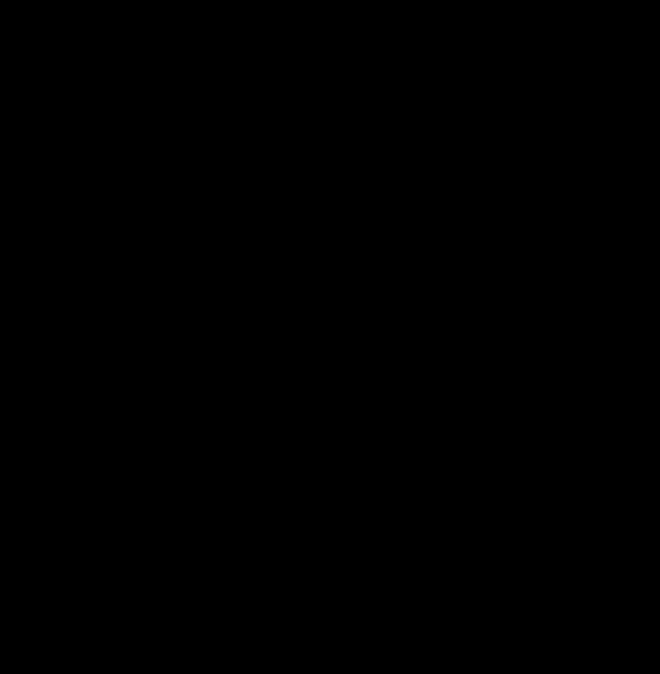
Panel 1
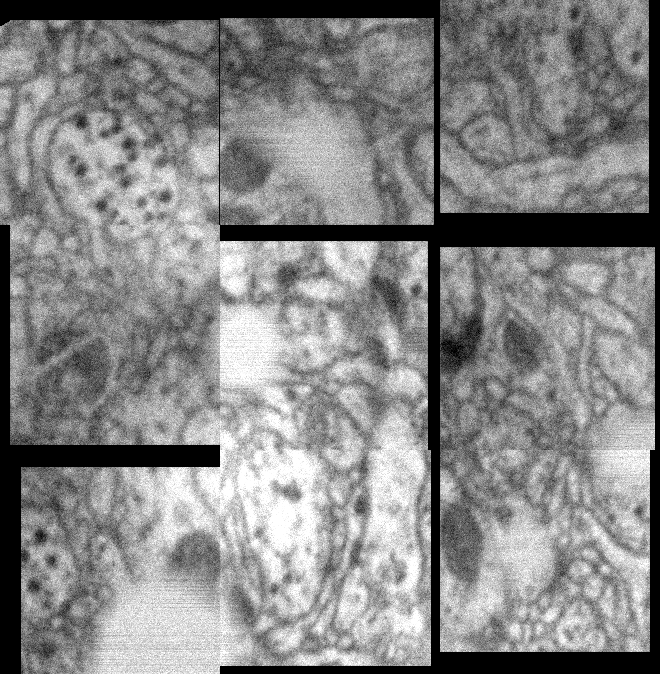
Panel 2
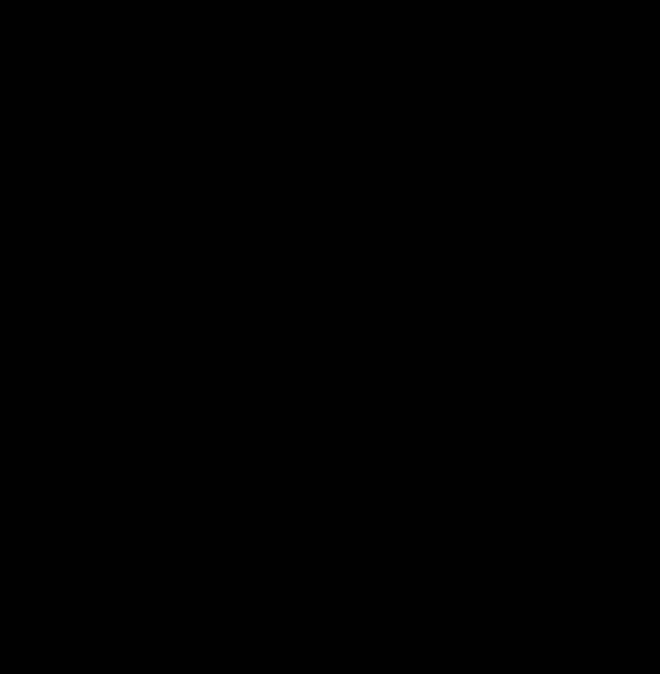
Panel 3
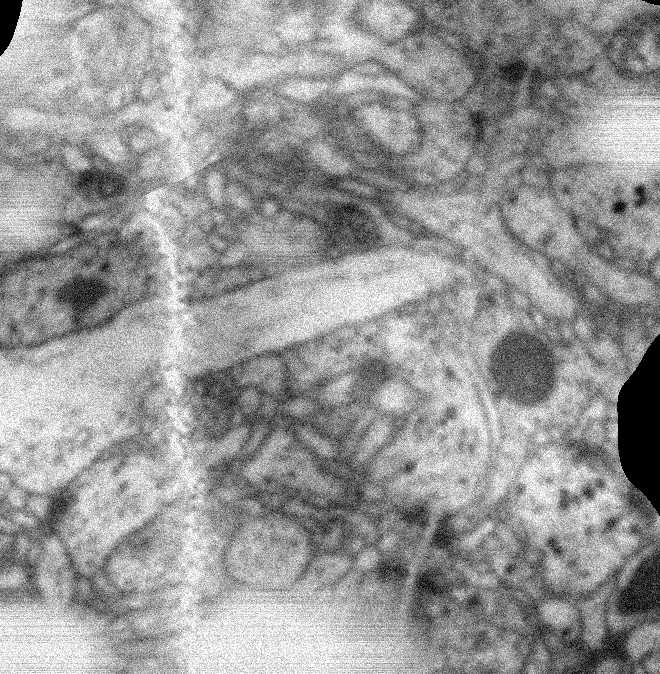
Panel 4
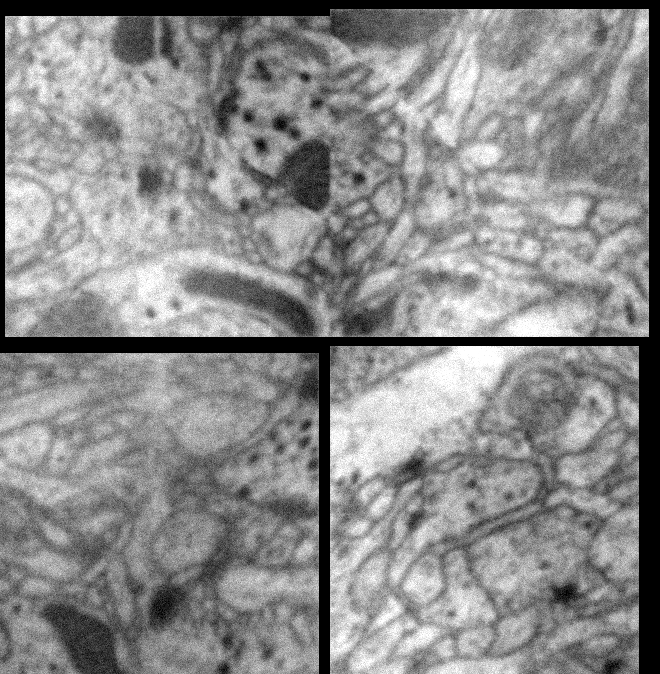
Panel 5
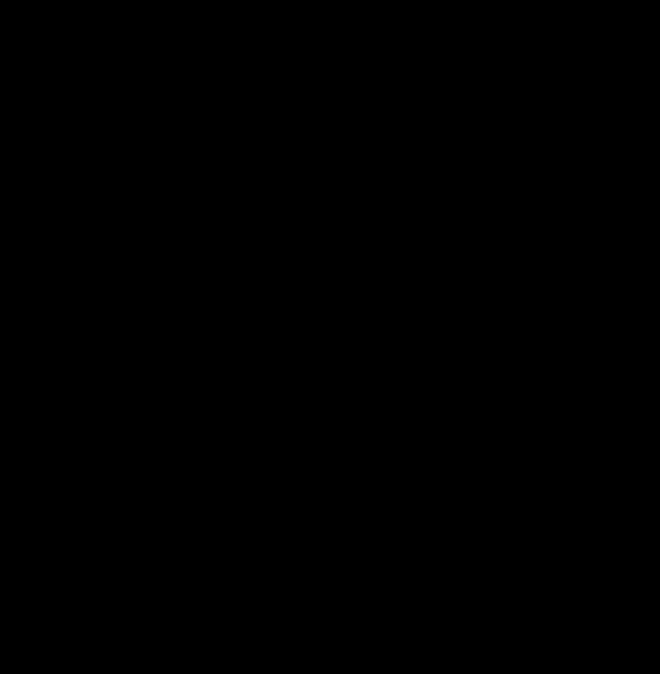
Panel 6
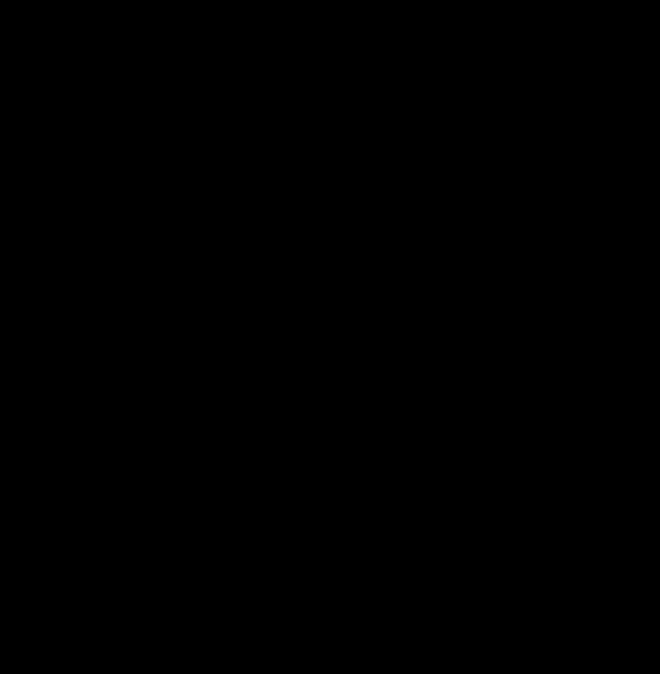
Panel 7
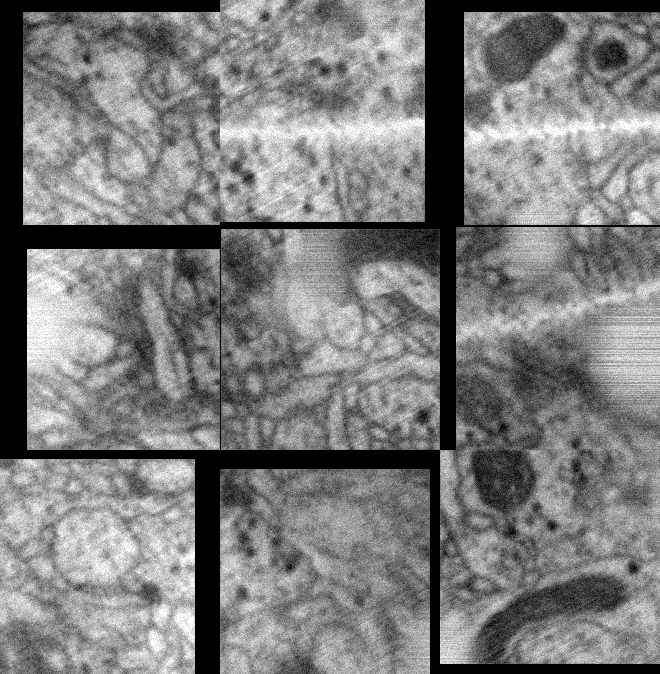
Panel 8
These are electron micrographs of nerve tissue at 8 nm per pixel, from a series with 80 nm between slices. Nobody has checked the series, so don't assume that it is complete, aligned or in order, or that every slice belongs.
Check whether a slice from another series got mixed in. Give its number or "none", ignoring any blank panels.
none

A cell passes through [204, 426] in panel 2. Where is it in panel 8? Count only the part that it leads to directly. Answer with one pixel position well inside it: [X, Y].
[93, 548]

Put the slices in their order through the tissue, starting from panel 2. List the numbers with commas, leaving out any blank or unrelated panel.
2, 4, 5, 8

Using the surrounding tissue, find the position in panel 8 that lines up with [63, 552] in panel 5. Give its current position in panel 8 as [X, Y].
[61, 442]

